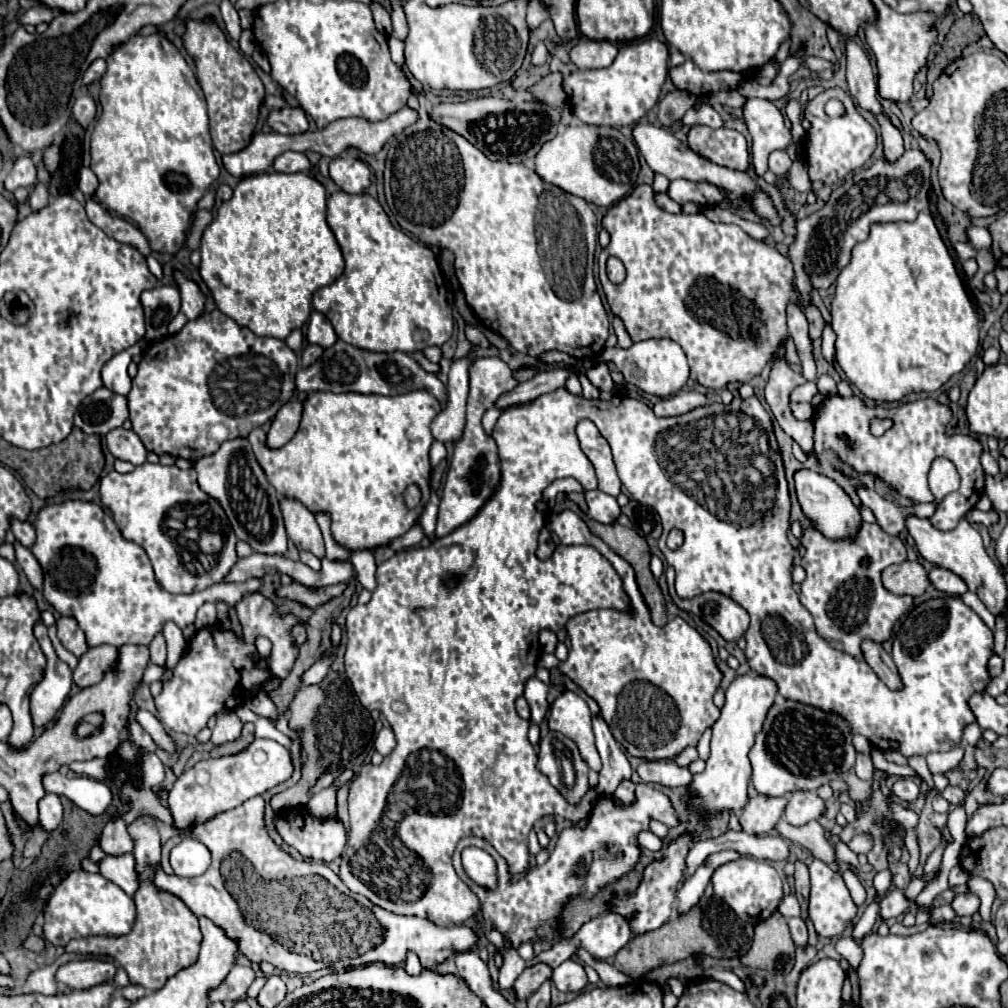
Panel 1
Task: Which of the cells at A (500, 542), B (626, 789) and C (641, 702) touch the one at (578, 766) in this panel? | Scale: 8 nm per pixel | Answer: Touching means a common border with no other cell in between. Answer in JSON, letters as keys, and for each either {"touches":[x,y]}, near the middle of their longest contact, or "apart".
{"A":{"touches":[553,785]},"B":"apart","C":"apart"}

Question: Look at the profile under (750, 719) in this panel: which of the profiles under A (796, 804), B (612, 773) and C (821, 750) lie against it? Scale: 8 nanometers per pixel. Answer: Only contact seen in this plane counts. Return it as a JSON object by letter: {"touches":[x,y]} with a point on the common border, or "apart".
{"A":"apart","B":"apart","C":{"touches":[754,740]}}

